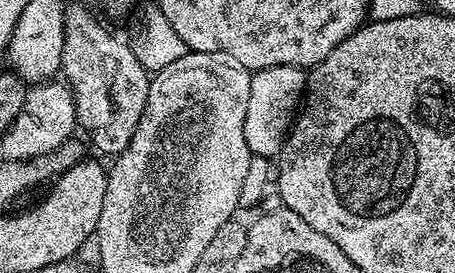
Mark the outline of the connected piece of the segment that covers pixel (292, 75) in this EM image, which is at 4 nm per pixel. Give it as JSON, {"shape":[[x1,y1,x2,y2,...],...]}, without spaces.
{"shape":[[271,67,255,72,250,81,250,106,246,108,246,145,253,156,279,156,284,141,294,122,294,116,302,103,306,86,306,71,303,67]]}

